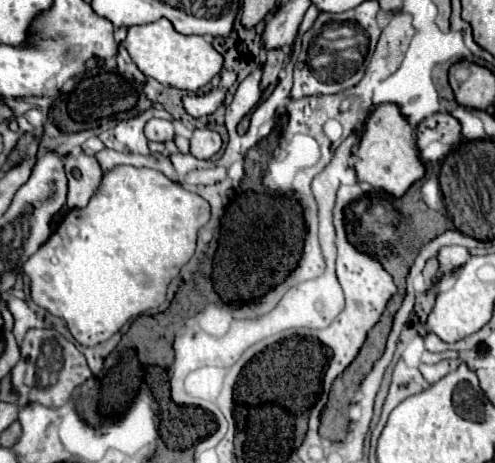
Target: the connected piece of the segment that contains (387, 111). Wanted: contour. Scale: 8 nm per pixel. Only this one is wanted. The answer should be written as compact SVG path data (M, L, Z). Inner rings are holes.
M380 104L366 122L366 132L362 134L354 170L358 180L372 184L376 190L384 190L392 196L402 196L416 180L424 176L424 162L420 160L416 146L416 130L410 126L408 118L400 112L396 104Z

